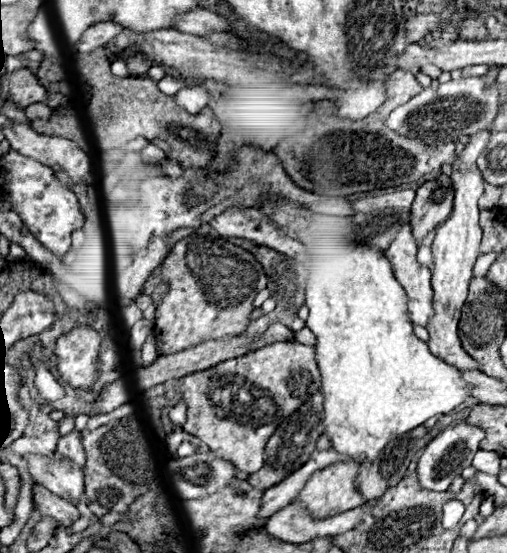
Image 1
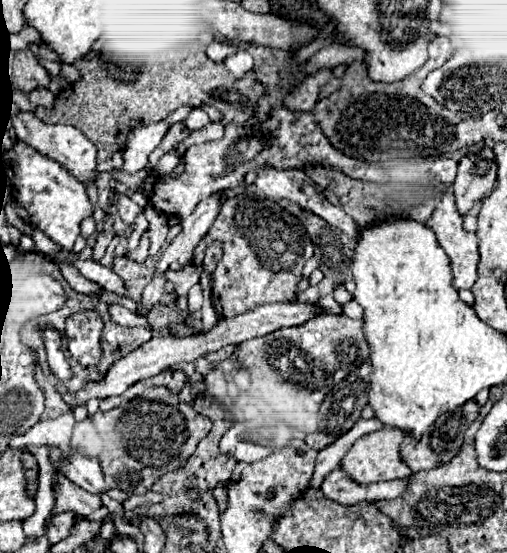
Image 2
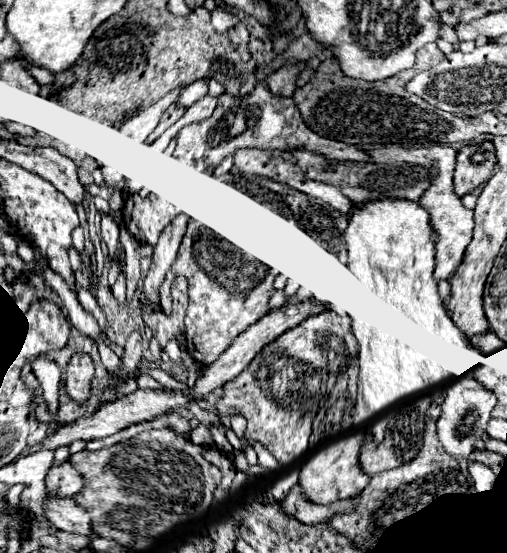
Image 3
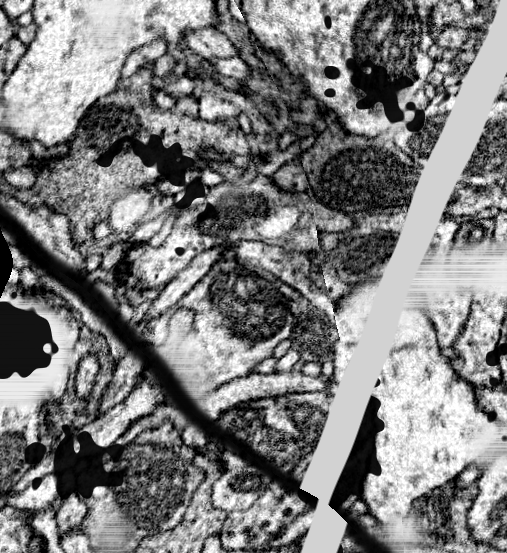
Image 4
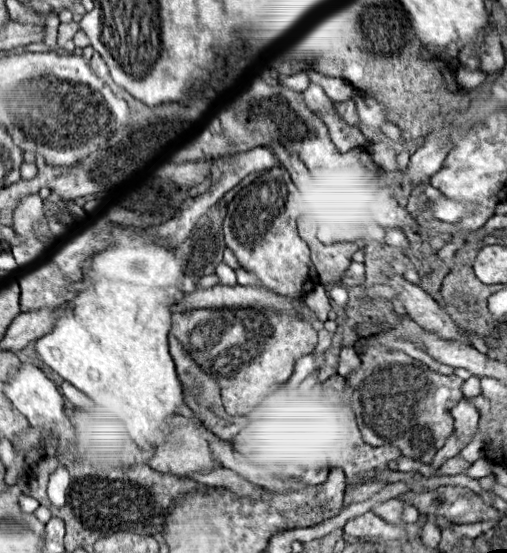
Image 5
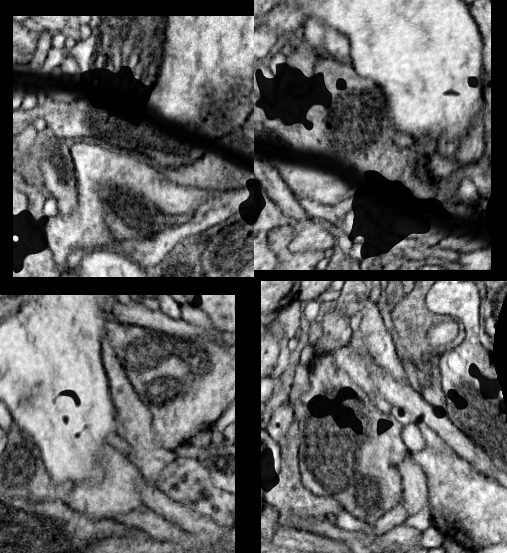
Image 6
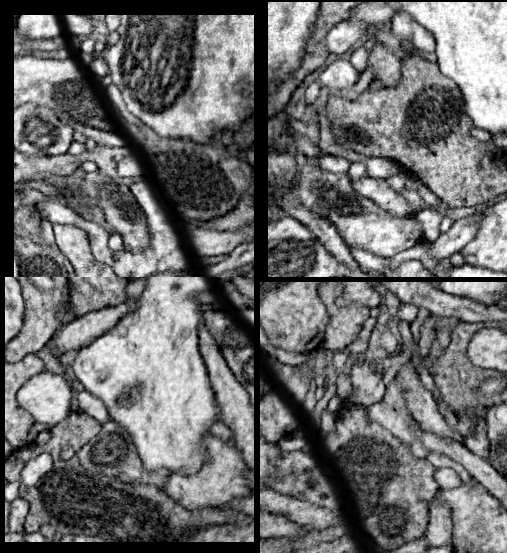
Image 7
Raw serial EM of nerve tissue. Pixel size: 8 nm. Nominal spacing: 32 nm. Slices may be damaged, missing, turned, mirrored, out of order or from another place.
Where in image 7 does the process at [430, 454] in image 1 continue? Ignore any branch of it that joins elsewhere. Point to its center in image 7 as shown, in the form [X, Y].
[45, 394]

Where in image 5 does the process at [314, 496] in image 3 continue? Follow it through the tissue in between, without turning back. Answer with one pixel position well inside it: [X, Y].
[183, 450]

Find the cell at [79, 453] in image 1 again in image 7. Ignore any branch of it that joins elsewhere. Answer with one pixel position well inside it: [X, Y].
[437, 534]

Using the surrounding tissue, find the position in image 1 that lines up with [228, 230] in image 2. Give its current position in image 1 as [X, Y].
[178, 268]

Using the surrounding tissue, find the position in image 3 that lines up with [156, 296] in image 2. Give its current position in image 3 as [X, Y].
[140, 345]

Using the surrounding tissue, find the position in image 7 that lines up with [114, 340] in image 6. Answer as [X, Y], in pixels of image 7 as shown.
[213, 329]

